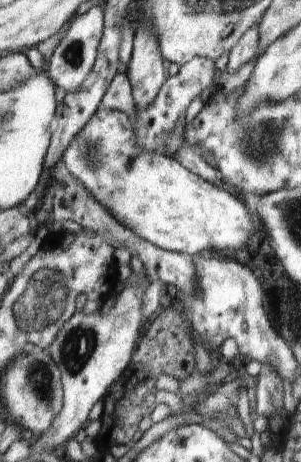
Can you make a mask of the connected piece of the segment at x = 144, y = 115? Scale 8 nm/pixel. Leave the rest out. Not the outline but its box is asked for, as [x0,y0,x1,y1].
[134,56,218,154]

